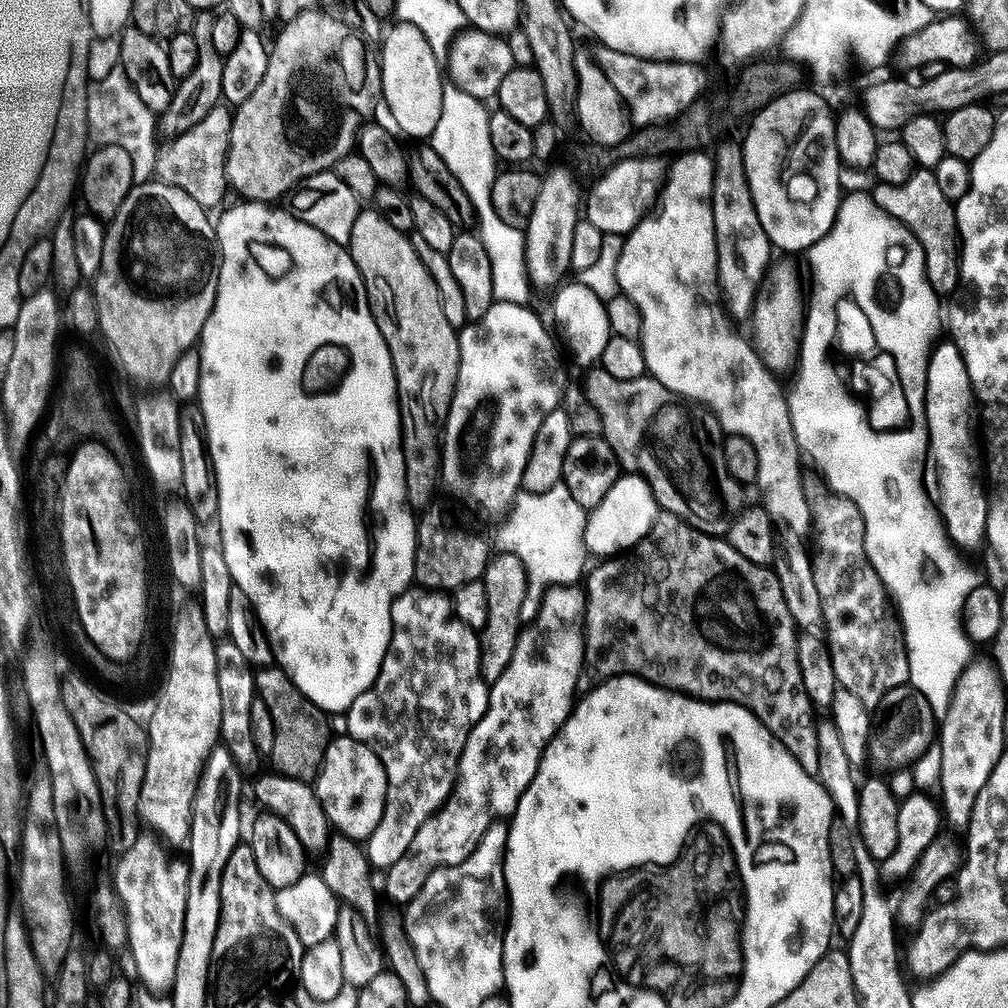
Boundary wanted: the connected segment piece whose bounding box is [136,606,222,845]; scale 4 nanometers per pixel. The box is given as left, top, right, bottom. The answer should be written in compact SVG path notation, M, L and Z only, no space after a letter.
M194 606L190 610L184 611L182 618L179 621L179 627L176 628L176 649L173 657L172 676L168 682L167 695L163 696L160 702L160 708L151 710L149 720L146 720L146 731L148 733L148 753L146 754L146 774L142 782L142 790L138 798L138 806L136 807L136 815L141 821L144 820L149 824L151 831L155 833L161 841L167 842L169 845L183 845L189 839L192 820L192 804L195 802L196 785L200 780L200 774L204 768L204 761L212 752L213 748L218 744L218 735L220 733L220 719L222 718L222 698L218 695L218 666L216 665L216 644L214 637L206 630L206 622L204 615L199 606Z

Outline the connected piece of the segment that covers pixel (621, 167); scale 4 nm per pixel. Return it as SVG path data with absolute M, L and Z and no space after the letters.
M639 156L633 160L620 160L611 168L603 169L596 185L586 192L586 219L598 230L627 237L639 220L648 215L657 203L664 187L666 164L659 156Z

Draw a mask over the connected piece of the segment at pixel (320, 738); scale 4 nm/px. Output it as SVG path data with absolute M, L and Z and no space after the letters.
M277 665L257 669L254 678L257 695L264 701L274 724L274 748L268 755L274 766L273 771L279 776L315 781L330 739L329 717L318 706L314 706L314 702L310 702L310 698L306 698L306 694L302 694Z

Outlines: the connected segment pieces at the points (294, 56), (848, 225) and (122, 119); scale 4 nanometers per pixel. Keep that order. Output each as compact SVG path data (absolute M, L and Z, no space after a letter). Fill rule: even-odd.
M313 10L299 16L297 20L287 21L283 25L284 29L276 36L276 41L271 41L268 53L268 65L266 75L262 78L258 90L246 98L246 102L235 105L232 112L232 125L230 126L230 146L228 147L228 157L226 158L226 178L228 188L236 191L241 201L257 200L259 202L276 202L279 196L287 197L297 186L304 183L309 176L335 169L336 163L342 158L353 155L358 144L358 137L361 128L373 119L372 111L381 103L380 86L380 65L377 57L368 53L365 37L355 28L341 23L329 16L323 10Z
M867 191L865 192L852 192L843 197L840 202L840 209L838 210L838 214L834 218L834 226L830 226L830 230L826 234L826 238L822 238L816 245L814 245L813 248L808 249L806 253L806 259L808 259L808 264L810 267L812 267L812 288L810 284L810 291L807 293L806 296L806 315L804 318L804 331L800 333L800 355L798 357L798 367L795 369L794 377L796 376L796 381L792 384L792 389L789 387L787 389L786 395L788 397L788 409L790 410L790 422L794 426L794 434L796 435L796 441L798 442L798 446L800 447L801 453L807 454L808 452L810 455L813 456L814 459L820 460L820 464L822 467L824 467L824 476L826 479L828 479L827 487L831 489L835 495L838 496L845 496L846 499L848 499L850 502L854 502L858 506L858 510L860 511L860 517L862 518L862 522L864 523L864 553L866 554L866 558L870 562L870 566L876 573L878 574L878 578L881 580L882 583L884 583L884 589L888 591L891 603L894 605L894 611L900 621L900 630L904 633L904 649L908 652L908 684L910 685L910 688L913 692L916 693L916 695L919 696L921 700L924 701L924 703L928 706L928 708L931 709L933 713L936 714L943 714L945 711L947 711L948 707L950 706L950 698L952 697L952 691L954 690L954 686L958 682L958 678L962 674L962 670L965 666L967 666L968 663L970 663L971 660L974 658L974 645L971 640L968 639L967 636L964 634L964 629L962 627L962 613L964 611L964 603L966 602L966 598L970 594L970 590L974 590L977 586L977 584L981 583L982 576L979 576L978 573L975 572L974 569L971 568L968 564L963 564L962 561L960 561L961 553L957 551L957 549L954 547L951 540L948 539L948 529L944 527L944 522L940 518L940 509L937 507L937 505L934 503L933 497L930 495L929 489L928 492L926 489L924 489L924 464L925 468L926 465L929 463L930 457L928 455L928 427L926 426L926 410L924 409L924 394L926 392L926 370L928 369L928 355L932 353L934 345L937 343L938 337L936 335L939 334L939 332L942 332L942 308L940 312L940 304L942 304L941 297L936 295L936 291L932 289L930 286L930 282L926 278L926 262L924 261L924 251L922 250L922 246L919 244L919 242L914 238L914 234L910 231L908 227L905 226L905 224L900 224L898 221L896 221L893 216L890 214L886 214L886 210L882 210L880 207L877 206L877 204L872 201L871 195ZM844 302L850 302L850 304L854 304L862 314L864 314L864 318L866 318L866 322L868 322L868 328L870 328L870 334L872 334L872 348L868 348L870 352L878 352L878 364L874 366L874 368L870 368L868 364L866 364L866 358L858 358L856 362L850 362L850 364L844 364L844 366L834 366L834 368L830 368L828 364L826 364L826 360L824 360L824 352L826 352L826 346L828 346L828 342L838 342L840 346L842 346L842 342L840 342L840 314L838 314L838 310L840 310L840 304L844 304Z
M114 66L102 80L94 81L93 90L87 99L87 118L89 141L97 147L118 148L131 158L132 180L135 185L151 181L155 173L158 143L154 140L157 125L153 113L145 106L132 88L123 68Z

